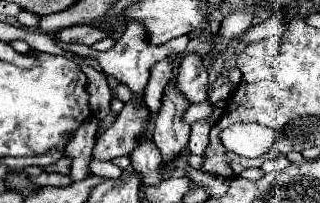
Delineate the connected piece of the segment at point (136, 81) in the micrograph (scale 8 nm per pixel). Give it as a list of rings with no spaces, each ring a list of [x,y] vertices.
[[[127,22],[123,36],[121,36],[121,38],[117,40],[117,44],[115,44],[111,50],[107,50],[107,52],[97,52],[97,50],[94,50],[92,47],[83,44],[64,43],[58,40],[55,35],[52,35],[52,39],[58,46],[66,51],[71,51],[81,56],[95,58],[95,60],[101,64],[101,68],[103,68],[105,74],[109,74],[109,76],[117,78],[119,82],[127,84],[127,86],[135,92],[135,96],[139,96],[139,94],[145,90],[147,80],[149,80],[149,68],[151,68],[157,60],[167,58],[167,56],[173,54],[173,52],[175,52],[175,54],[185,52],[187,42],[189,42],[189,36],[179,36],[179,38],[173,38],[171,42],[165,42],[163,46],[155,46],[153,42],[149,42],[147,32],[143,30],[143,22]]]

